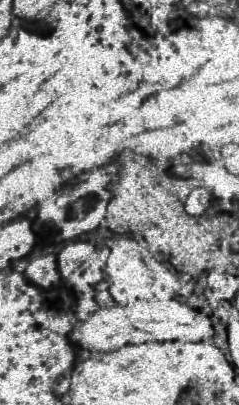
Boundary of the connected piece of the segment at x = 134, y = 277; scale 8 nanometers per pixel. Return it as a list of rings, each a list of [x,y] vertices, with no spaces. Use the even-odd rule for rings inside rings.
[[[120,239],[112,247],[112,257],[104,267],[104,275],[110,281],[114,301],[120,305],[152,297],[150,271],[132,239]]]

